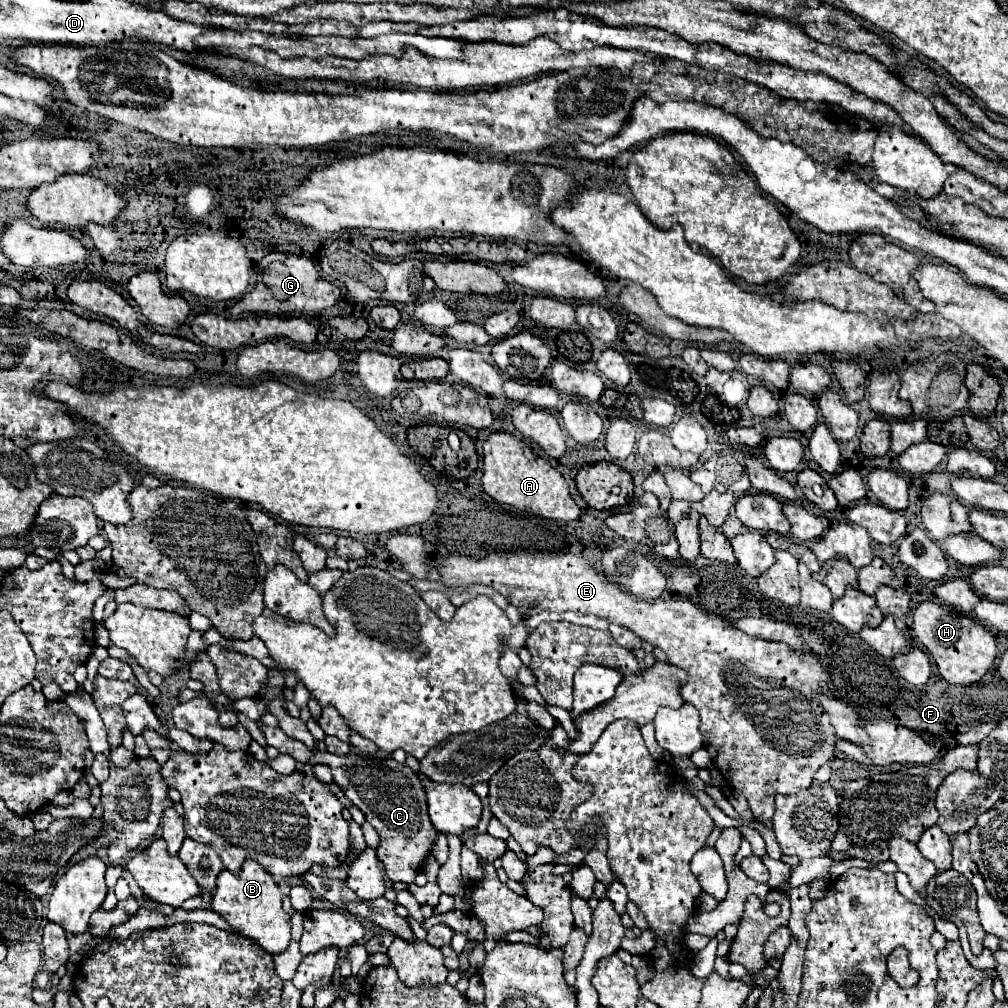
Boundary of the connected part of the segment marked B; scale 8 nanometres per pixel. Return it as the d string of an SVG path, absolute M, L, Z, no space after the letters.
M246 860L240 872L222 870L212 896L212 910L232 924L240 934L254 938L268 954L280 954L290 944L290 916L282 908L282 894L272 874L254 860Z

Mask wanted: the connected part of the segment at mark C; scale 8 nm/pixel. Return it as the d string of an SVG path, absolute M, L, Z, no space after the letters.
M262 728L268 746L274 746L282 754L290 754L296 762L302 764L326 764L334 776L334 782L342 788L346 798L362 810L366 820L376 828L380 836L380 844L376 848L376 856L382 862L388 880L412 884L418 870L422 870L424 860L430 856L438 830L428 818L424 784L414 770L406 764L398 764L392 758L370 758L360 756L358 752L350 752L346 756L336 756L328 752L312 752L302 742L286 736L280 728Z

